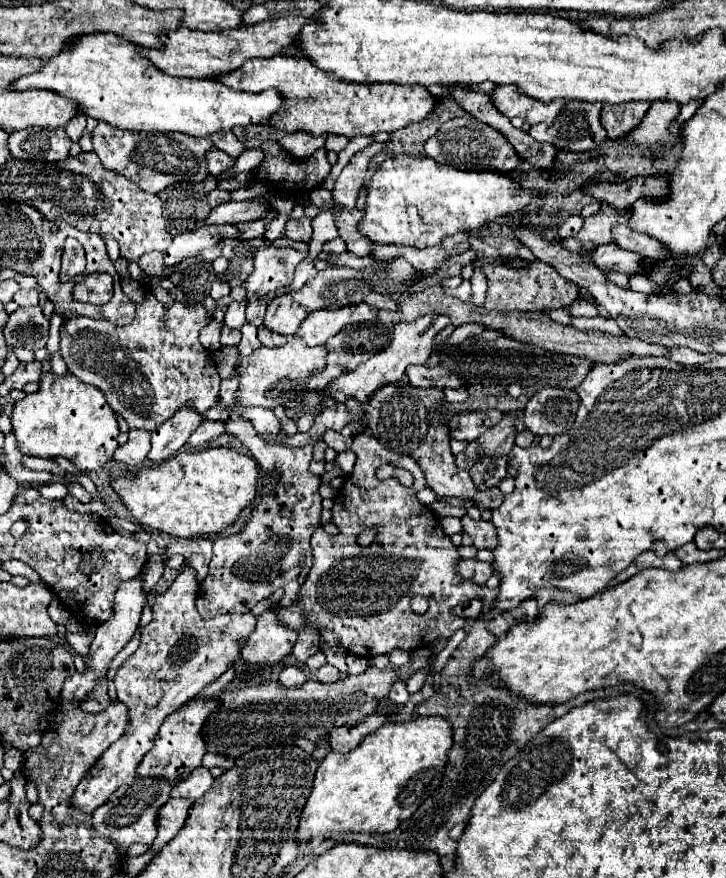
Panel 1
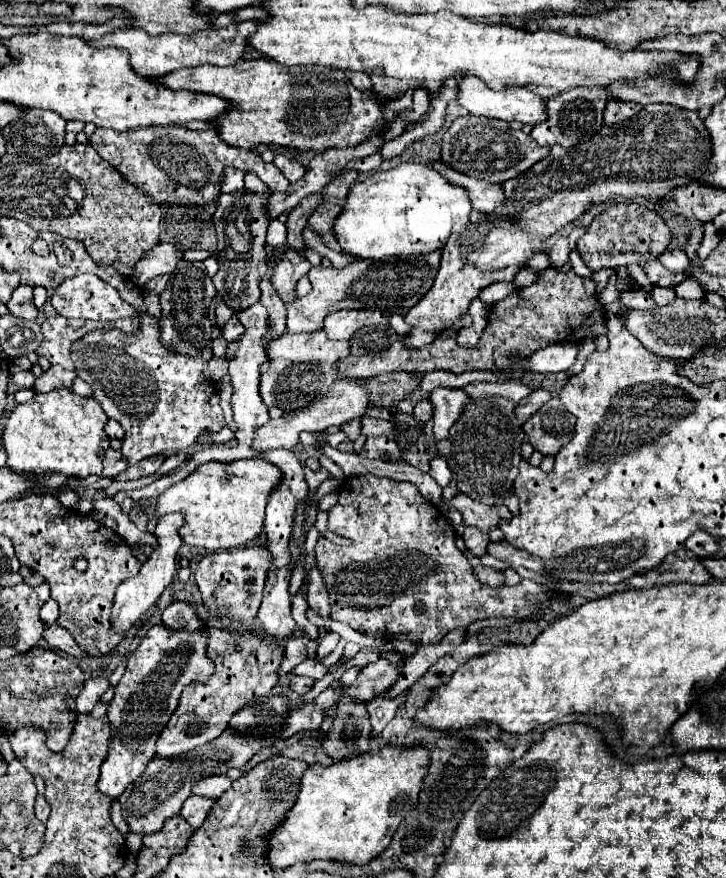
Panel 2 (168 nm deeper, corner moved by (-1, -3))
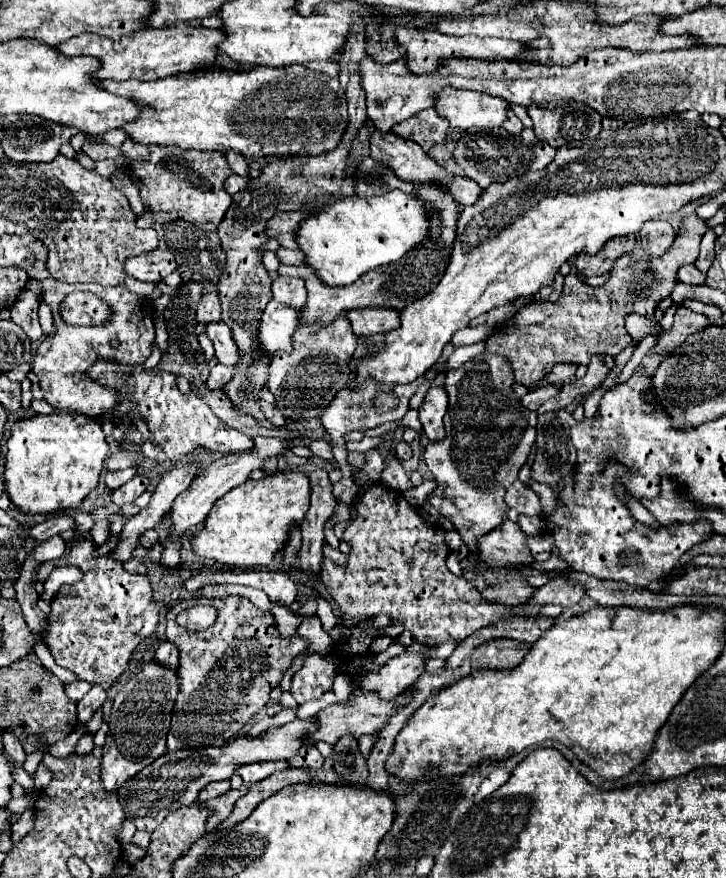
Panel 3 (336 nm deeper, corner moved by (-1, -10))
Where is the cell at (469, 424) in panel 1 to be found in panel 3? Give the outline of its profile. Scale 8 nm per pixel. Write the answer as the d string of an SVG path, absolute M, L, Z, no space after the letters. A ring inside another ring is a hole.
M430 388L422 406L418 408L420 412L420 422L426 432L426 436L432 442L438 442L444 438L444 414L448 410L448 396L444 388Z

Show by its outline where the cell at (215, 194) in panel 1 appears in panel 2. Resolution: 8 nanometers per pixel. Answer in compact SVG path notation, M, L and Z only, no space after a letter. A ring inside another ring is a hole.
M270 187L264 193L252 191L236 191L220 195L216 213L214 213L214 229L218 235L218 273L214 277L214 285L224 303L240 313L250 305L260 301L260 279L266 273L266 231L270 225L270 217L266 213L266 201L274 193Z

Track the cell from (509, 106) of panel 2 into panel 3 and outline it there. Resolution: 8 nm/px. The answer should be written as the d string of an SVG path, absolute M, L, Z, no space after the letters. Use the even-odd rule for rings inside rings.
M444 88L436 96L436 106L440 116L444 116L452 128L498 128L508 120L510 102L490 96L486 92L466 90L466 88Z

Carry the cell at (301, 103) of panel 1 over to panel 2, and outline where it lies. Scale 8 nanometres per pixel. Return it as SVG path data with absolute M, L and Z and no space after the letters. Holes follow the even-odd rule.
M270 59L238 61L230 67L202 65L198 69L176 69L166 77L150 79L168 89L188 89L196 93L216 95L230 101L234 109L220 117L214 125L218 135L234 147L254 149L256 145L282 145L302 151L324 153L330 147L354 147L374 135L382 123L392 121L412 103L412 89L398 101L380 107L374 93L362 95L354 89L340 69L322 69L320 65L286 67Z

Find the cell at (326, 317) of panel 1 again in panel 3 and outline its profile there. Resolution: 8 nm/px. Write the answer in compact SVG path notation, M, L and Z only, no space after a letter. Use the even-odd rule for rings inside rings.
M358 308L346 312L346 318L352 324L356 336L368 334L386 334L400 326L398 312L390 312L390 308Z

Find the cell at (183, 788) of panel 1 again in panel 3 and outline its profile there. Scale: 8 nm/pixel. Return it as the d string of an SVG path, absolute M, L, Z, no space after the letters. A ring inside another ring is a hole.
M224 780L224 782L210 782L206 788L200 790L200 796L198 800L210 800L210 798L216 798L216 796L222 796L230 790L230 782Z

